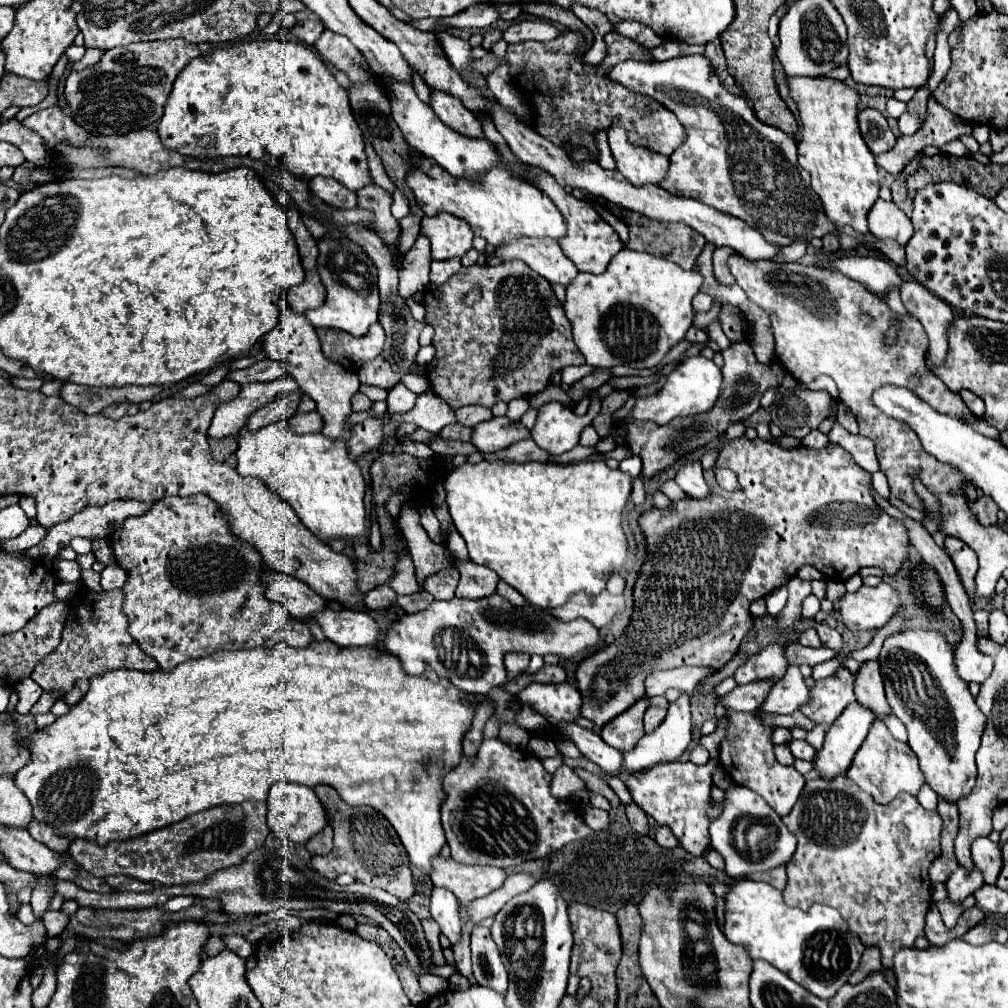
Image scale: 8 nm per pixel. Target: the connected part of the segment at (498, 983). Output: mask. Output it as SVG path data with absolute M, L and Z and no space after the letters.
M475 926L471 932L471 954L473 954L473 974L483 986L491 986L499 992L507 990L507 970L501 962L501 952L491 940L491 930L485 926Z

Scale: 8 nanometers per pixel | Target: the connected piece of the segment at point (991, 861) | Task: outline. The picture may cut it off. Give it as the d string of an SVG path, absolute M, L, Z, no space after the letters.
M981 836L975 838L971 844L971 854L973 854L973 862L975 866L979 866L979 870L985 876L985 884L995 884L999 870L1003 866L1003 858L1001 858L1001 850L995 842L991 842L989 838Z

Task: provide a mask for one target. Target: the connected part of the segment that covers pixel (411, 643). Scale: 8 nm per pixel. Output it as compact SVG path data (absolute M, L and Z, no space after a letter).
M499 594L479 600L435 600L423 612L405 614L385 636L387 650L399 658L407 674L419 676L429 666L439 676L451 680L459 690L475 696L485 696L491 688L499 686L499 660L503 660L509 650L573 658L585 648L597 648L599 642L599 630L583 618L563 622L549 610L535 608L533 604L525 608L513 606Z

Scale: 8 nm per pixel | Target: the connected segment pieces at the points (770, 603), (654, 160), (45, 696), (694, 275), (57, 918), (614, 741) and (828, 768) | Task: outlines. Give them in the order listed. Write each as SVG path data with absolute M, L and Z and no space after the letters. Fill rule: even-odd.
M787 586L776 589L765 597L767 613L776 616L784 608L788 599ZM780 594L780 595L779 595Z
M621 120L609 128L609 146L617 162L617 170L635 186L647 182L657 184L667 174L669 158L655 150L647 150L645 146L631 144Z
M43 692L39 702L31 708L31 714L41 714L41 712L49 712L49 708L55 704L55 696L51 696L51 692Z
M623 248L603 274L579 274L567 288L565 314L573 326L573 340L593 368L619 364L637 370L655 368L691 328L691 300L701 284L703 276L697 270L683 270L665 258Z
M57 910L57 912L47 912L47 914L43 916L43 924L45 924L45 928L47 928L47 934L49 934L51 938L55 938L55 936L59 936L59 934L67 928L69 916L63 914L61 910Z
M647 696L639 702L635 702L627 712L619 714L615 720L611 720L603 730L601 738L617 748L617 750L629 750L635 746L635 742L645 734L643 732L643 712L647 708Z
M851 702L851 708L847 708L847 710L835 720L835 724L827 730L823 748L817 752L817 756L815 756L815 760L813 760L815 770L819 772L819 776L821 776L823 780L833 780L835 776L847 772L847 768L849 768L851 762L853 762L855 752L859 750L859 746L863 744L863 740L865 740L865 736L867 736L867 732L869 732L869 726L871 726L873 718L875 718L875 716L871 714L871 710L865 710L861 704Z

